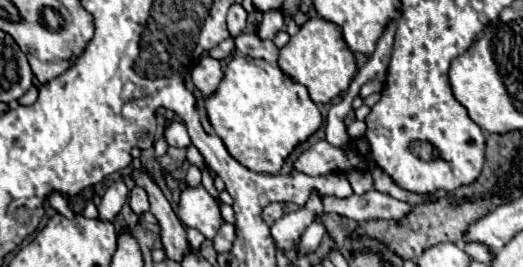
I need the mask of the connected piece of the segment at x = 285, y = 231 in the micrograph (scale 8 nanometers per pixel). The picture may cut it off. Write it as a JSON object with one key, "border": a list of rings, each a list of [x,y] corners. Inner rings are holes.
{"border":[[[311,191],[311,199],[307,201],[307,205],[295,213],[287,213],[281,219],[277,219],[271,227],[275,245],[283,251],[289,251],[291,247],[295,247],[301,239],[301,235],[305,233],[305,229],[311,225],[313,219],[317,219],[317,215],[323,211],[321,199],[317,195],[317,191]]]}

